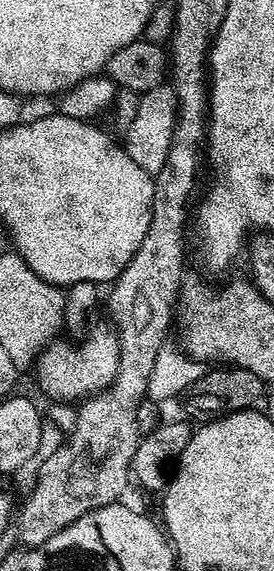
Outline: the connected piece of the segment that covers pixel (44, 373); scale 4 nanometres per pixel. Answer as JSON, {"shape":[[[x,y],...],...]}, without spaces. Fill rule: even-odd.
{"shape":[[[109,323],[98,324],[92,328],[81,337],[83,340],[79,344],[69,344],[68,341],[62,340],[63,338],[58,338],[38,353],[38,384],[52,399],[81,402],[107,388],[112,378],[116,378],[118,334]]]}

